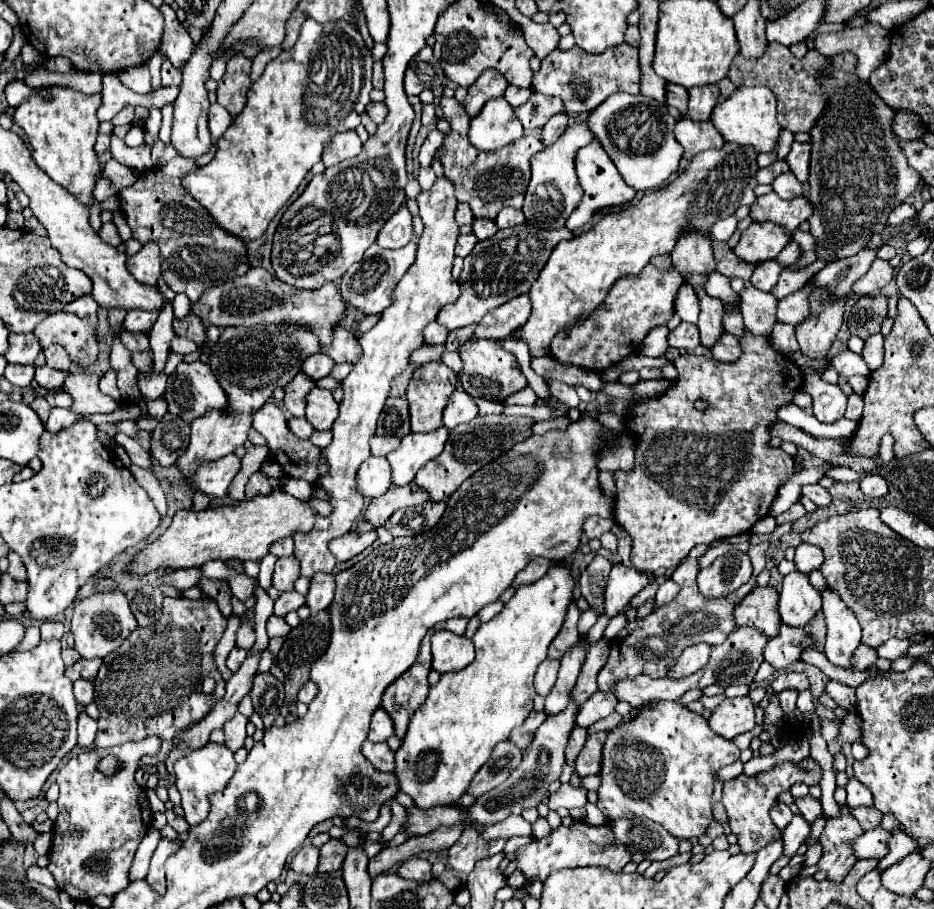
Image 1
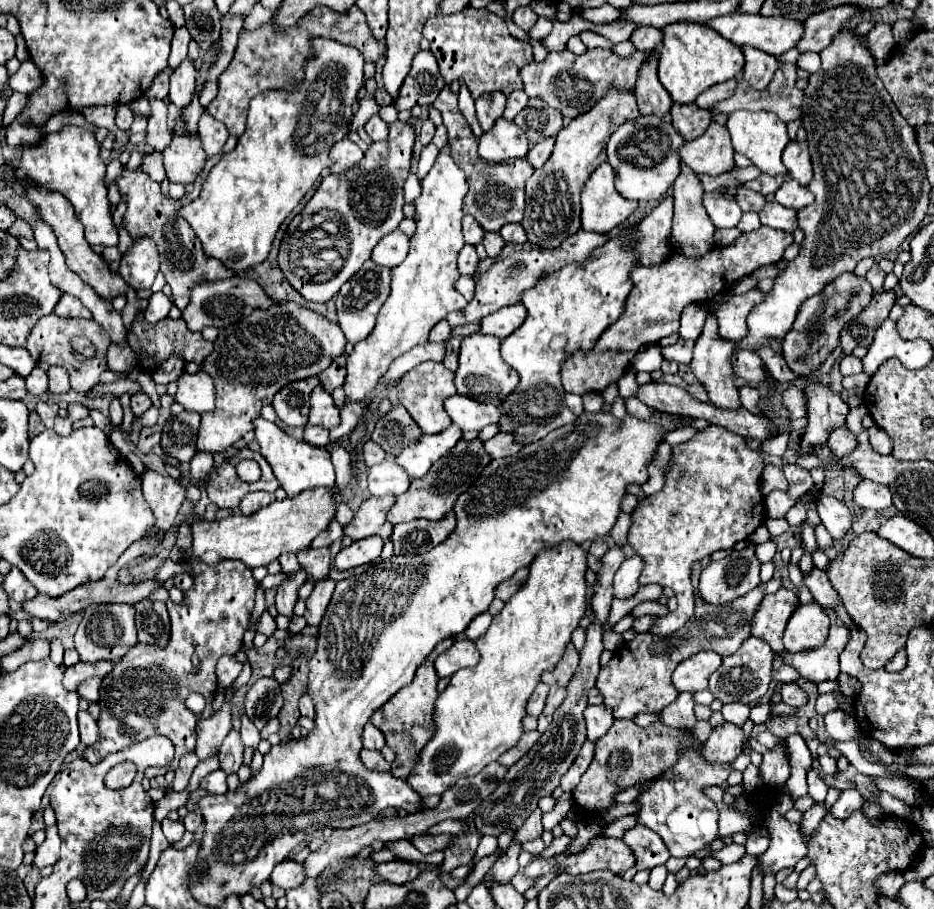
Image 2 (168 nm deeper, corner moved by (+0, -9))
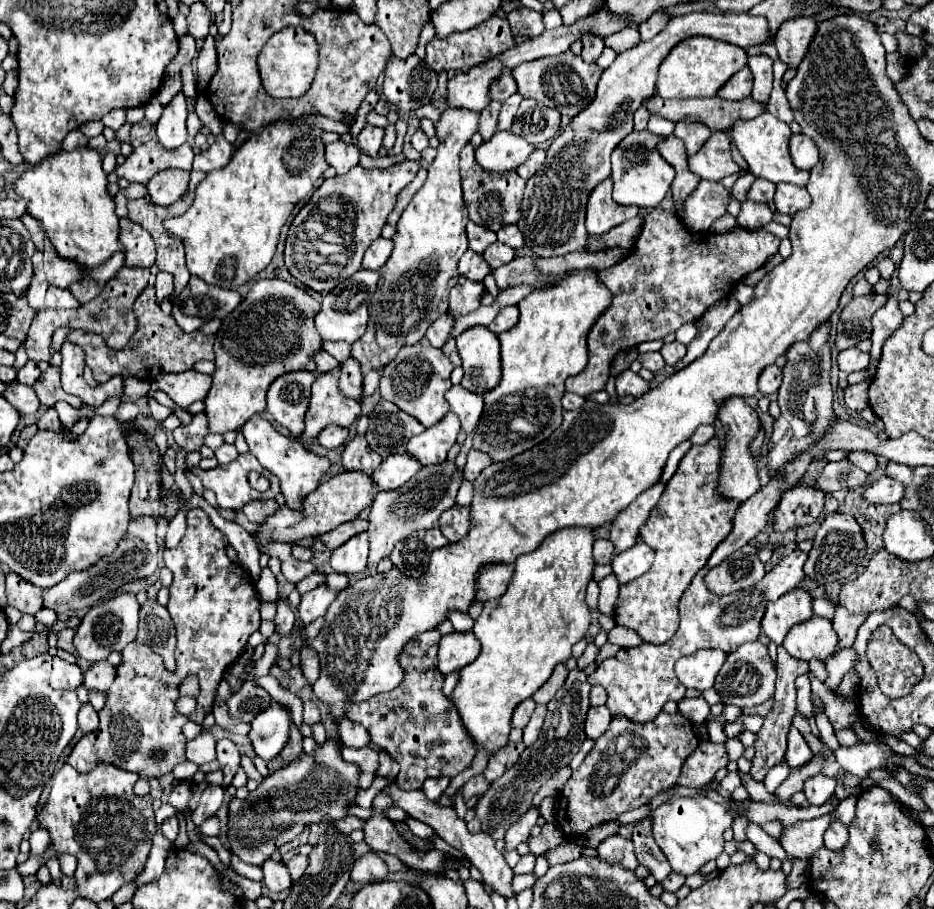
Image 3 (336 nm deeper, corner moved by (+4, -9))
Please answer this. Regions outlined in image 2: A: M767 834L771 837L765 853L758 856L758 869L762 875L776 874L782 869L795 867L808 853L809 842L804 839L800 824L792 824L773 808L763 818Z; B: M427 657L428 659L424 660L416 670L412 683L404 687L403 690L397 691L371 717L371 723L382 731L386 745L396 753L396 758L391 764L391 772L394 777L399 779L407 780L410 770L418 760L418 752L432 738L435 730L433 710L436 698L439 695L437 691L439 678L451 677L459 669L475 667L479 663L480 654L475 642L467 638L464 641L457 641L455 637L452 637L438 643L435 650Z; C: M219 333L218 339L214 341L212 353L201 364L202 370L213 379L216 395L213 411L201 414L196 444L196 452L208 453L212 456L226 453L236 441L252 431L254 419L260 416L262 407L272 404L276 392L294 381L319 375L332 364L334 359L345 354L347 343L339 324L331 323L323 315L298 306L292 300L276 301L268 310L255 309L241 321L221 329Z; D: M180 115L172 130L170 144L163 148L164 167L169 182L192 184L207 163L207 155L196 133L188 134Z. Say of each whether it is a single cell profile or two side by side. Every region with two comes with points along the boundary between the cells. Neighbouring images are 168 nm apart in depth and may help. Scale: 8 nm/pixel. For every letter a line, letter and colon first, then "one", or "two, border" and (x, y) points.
A: one
B: two, border (456, 641), (433, 662), (438, 678)
C: one
D: one

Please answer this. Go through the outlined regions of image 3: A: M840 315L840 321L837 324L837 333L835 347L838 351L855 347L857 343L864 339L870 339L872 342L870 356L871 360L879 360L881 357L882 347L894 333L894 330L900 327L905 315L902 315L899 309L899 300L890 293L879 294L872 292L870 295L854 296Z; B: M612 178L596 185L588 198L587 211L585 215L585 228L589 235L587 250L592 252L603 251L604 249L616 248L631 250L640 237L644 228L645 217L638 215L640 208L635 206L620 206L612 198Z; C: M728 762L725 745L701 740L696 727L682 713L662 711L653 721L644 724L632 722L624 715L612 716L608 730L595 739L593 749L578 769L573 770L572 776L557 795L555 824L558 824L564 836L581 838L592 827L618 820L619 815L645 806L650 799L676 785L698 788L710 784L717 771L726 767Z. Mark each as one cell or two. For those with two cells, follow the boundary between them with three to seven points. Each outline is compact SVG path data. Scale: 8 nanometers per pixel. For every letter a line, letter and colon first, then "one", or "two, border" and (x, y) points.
A: two, border (886, 293), (883, 305), (870, 319), (871, 332), (869, 338)
B: two, border (637, 215), (600, 235), (589, 236)
C: two, border (701, 740), (682, 763), (677, 784)

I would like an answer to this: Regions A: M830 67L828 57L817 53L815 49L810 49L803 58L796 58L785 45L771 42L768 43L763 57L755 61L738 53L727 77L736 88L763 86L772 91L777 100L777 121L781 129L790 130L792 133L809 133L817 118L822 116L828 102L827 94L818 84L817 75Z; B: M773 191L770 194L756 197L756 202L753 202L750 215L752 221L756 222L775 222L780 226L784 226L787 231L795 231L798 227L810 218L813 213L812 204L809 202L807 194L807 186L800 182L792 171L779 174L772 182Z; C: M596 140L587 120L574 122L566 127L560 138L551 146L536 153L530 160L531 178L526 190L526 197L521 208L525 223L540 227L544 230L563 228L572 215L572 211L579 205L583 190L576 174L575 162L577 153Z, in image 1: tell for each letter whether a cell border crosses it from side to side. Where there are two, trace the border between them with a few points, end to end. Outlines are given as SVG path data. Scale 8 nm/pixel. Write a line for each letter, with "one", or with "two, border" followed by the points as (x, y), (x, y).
A: one
B: two, border (773, 191), (784, 199), (802, 194), (805, 195)
C: one

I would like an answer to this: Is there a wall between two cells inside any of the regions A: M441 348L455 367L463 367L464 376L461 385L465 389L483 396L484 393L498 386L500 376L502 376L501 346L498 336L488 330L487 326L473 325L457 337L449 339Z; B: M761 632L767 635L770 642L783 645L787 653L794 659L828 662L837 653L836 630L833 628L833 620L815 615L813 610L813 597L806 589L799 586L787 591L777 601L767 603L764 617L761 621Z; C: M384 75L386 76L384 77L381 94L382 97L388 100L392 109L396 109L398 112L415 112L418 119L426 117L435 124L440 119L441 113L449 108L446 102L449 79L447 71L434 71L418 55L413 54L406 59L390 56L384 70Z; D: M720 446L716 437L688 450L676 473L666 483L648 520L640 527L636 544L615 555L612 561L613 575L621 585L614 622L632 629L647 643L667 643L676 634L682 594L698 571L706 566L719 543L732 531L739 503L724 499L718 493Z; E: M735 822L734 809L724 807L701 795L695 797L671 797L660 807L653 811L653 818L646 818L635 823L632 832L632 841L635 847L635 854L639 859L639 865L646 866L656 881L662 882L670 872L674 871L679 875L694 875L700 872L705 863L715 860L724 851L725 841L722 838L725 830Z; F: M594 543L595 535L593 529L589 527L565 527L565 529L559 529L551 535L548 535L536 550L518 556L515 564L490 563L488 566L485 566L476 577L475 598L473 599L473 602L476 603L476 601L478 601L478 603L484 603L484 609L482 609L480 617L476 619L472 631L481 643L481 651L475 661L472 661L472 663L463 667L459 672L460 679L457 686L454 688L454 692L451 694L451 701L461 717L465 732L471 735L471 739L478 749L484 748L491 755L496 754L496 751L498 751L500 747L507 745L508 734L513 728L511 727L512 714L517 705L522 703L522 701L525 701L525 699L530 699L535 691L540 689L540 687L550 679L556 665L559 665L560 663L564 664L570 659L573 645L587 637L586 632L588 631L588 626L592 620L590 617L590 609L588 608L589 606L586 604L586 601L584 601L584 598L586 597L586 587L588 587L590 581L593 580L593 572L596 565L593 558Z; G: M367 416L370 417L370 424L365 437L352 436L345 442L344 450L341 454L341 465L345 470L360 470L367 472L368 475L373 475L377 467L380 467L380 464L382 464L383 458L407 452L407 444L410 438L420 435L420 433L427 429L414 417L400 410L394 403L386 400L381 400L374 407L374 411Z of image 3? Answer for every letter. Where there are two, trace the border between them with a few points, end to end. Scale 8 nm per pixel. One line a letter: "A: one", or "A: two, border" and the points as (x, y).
A: two, border (455, 338), (454, 342), (461, 365)
B: two, border (814, 613), (803, 622), (797, 623), (787, 633), (782, 644)
C: two, border (437, 72), (435, 91), (429, 101), (419, 106), (415, 111)
D: two, border (639, 539), (652, 549), (654, 554), (653, 560), (651, 565), (641, 575), (621, 585)
E: two, border (653, 818), (652, 837), (672, 870)
F: two, border (515, 564), (505, 591), (498, 598), (487, 599), (484, 603)
G: two, border (365, 437), (367, 444), (383, 457)

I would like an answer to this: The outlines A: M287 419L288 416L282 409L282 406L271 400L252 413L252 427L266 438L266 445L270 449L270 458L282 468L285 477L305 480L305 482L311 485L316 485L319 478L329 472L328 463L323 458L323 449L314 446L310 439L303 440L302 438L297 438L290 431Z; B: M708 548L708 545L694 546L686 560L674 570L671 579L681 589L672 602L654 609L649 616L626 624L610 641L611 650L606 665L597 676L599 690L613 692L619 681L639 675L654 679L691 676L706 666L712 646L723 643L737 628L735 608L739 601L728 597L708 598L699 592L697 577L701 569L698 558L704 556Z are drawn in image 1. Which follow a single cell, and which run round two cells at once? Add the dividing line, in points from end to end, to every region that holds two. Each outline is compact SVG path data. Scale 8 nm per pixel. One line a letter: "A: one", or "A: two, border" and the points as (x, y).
A: one
B: two, border (711, 646), (700, 642), (686, 647), (667, 672), (667, 676)

